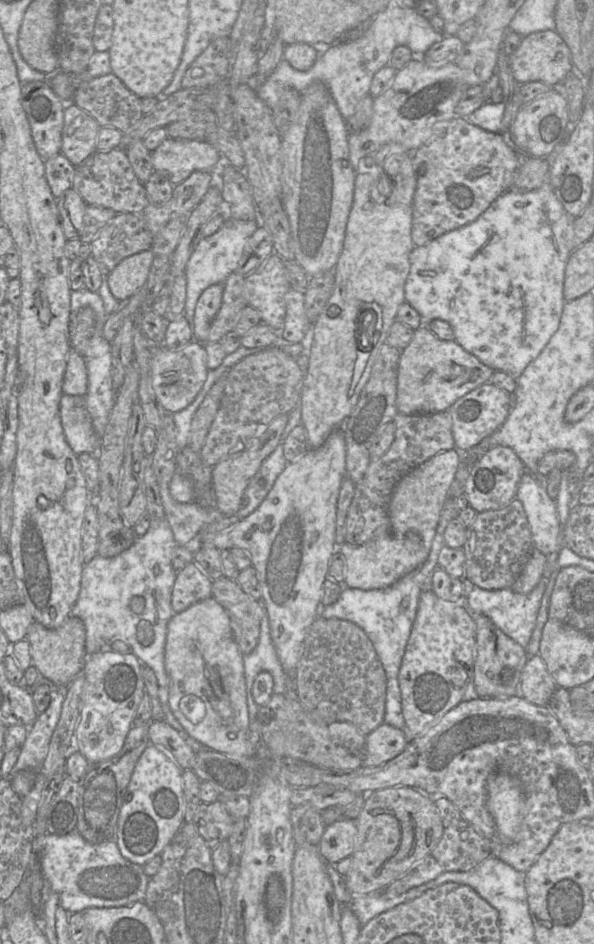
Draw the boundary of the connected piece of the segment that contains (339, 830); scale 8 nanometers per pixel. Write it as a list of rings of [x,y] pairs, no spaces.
[[[340,818],[326,826],[318,845],[321,857],[328,864],[336,864],[346,857],[351,857],[356,834],[356,820]]]

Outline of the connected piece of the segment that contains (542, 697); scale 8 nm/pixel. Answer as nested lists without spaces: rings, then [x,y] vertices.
[[[541,656],[528,657],[521,672],[517,695],[534,705],[547,705],[557,687]]]

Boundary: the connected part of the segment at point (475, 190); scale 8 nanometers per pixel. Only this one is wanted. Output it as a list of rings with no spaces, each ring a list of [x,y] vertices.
[[[461,116],[437,122],[433,126],[431,137],[422,146],[409,152],[416,176],[411,229],[415,246],[422,246],[477,219],[495,199],[511,188],[519,166],[518,151],[509,142],[506,134],[486,131]]]

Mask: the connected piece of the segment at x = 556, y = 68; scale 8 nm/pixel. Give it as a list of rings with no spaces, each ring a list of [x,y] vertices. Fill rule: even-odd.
[[[556,30],[538,31],[524,36],[516,51],[508,57],[508,65],[517,84],[541,81],[556,86],[574,70],[571,51]]]

